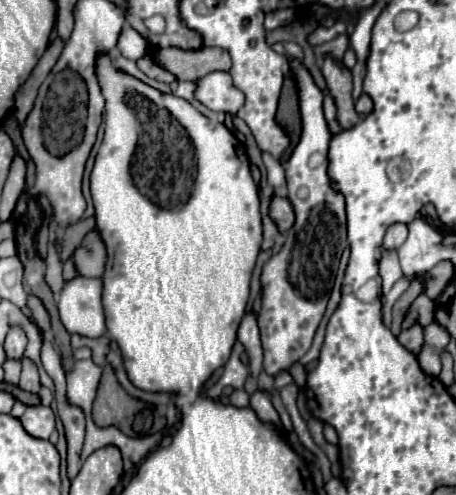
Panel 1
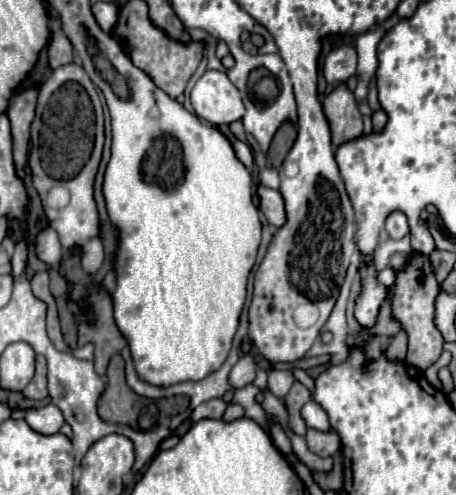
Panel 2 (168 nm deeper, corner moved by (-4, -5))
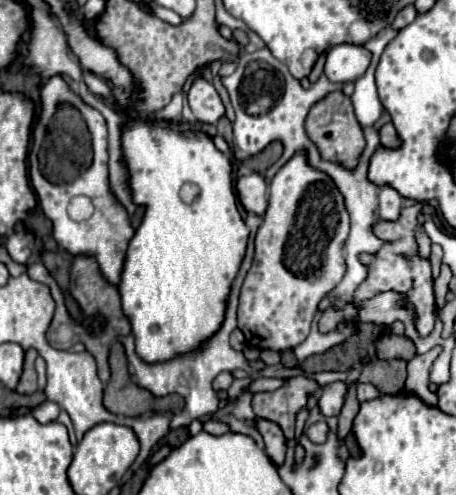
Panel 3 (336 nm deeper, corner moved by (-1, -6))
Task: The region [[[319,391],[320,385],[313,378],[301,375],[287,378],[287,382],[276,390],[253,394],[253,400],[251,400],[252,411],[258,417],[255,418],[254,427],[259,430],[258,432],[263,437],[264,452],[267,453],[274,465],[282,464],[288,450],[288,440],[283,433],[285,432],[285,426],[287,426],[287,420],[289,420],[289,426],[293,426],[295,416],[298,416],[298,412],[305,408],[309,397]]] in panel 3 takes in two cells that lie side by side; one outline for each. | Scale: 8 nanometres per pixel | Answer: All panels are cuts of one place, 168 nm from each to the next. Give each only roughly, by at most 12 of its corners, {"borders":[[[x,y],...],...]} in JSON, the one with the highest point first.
{"borders":[[[304,376],[276,390],[254,393],[257,417],[279,424],[305,408],[320,385]],[[255,418],[264,440],[264,452],[281,465],[288,450],[279,424]]]}

